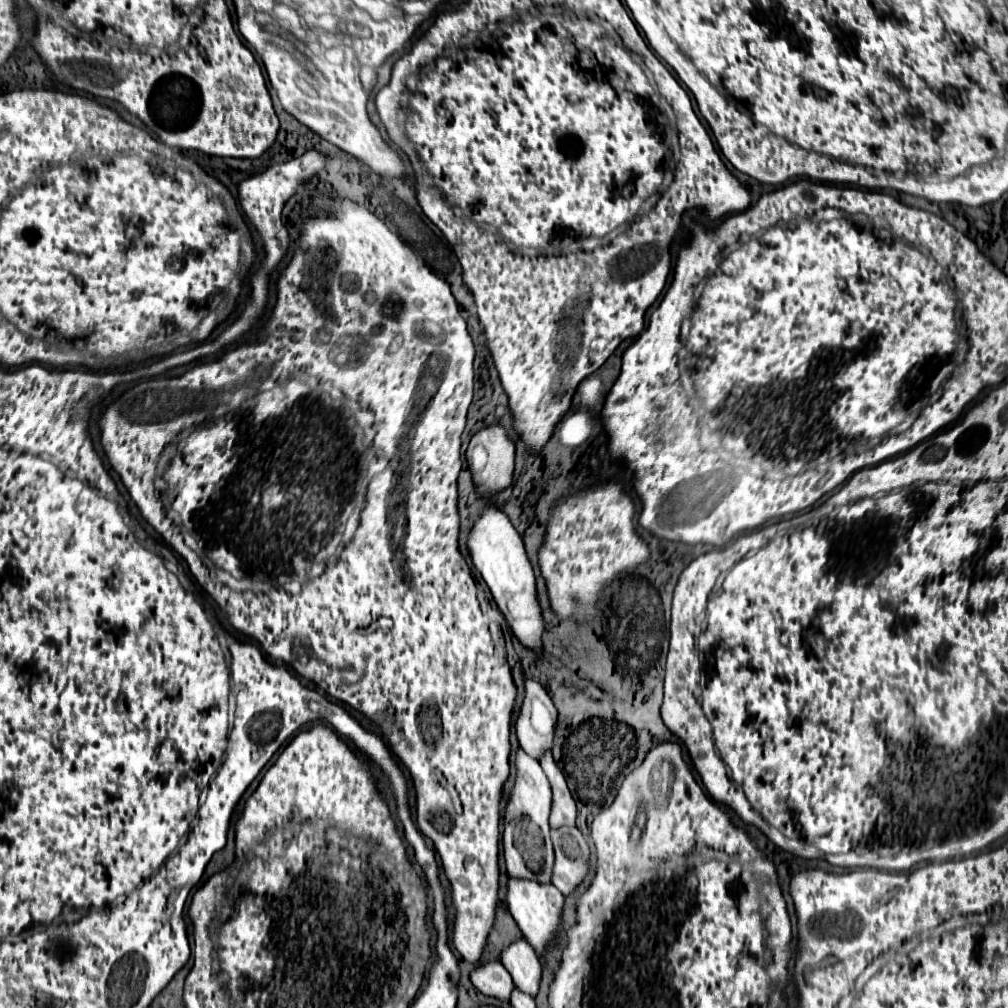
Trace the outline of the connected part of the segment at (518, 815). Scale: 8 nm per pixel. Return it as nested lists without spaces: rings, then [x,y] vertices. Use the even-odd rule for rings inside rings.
[[[518,748],[516,750],[516,778],[514,778],[514,786],[510,790],[510,798],[504,810],[504,832],[502,832],[502,848],[504,848],[506,868],[510,876],[530,878],[536,882],[550,882],[552,864],[554,864],[550,826],[548,826],[550,800],[552,800],[550,784],[538,760],[528,756],[522,748]]]

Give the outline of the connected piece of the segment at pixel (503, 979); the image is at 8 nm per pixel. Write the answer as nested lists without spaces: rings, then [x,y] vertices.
[[[490,958],[488,962],[474,968],[470,972],[470,980],[482,994],[494,996],[500,1000],[508,1000],[508,996],[514,988],[510,974],[506,972],[506,968],[496,958]]]

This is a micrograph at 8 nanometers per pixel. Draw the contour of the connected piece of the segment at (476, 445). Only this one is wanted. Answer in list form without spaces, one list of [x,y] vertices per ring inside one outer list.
[[[492,424],[482,428],[480,432],[476,432],[468,444],[466,450],[466,460],[468,460],[468,468],[474,476],[474,482],[478,484],[478,494],[480,496],[494,496],[500,490],[504,490],[506,486],[512,484],[512,468],[514,468],[514,440],[510,438],[508,430],[500,424]]]

